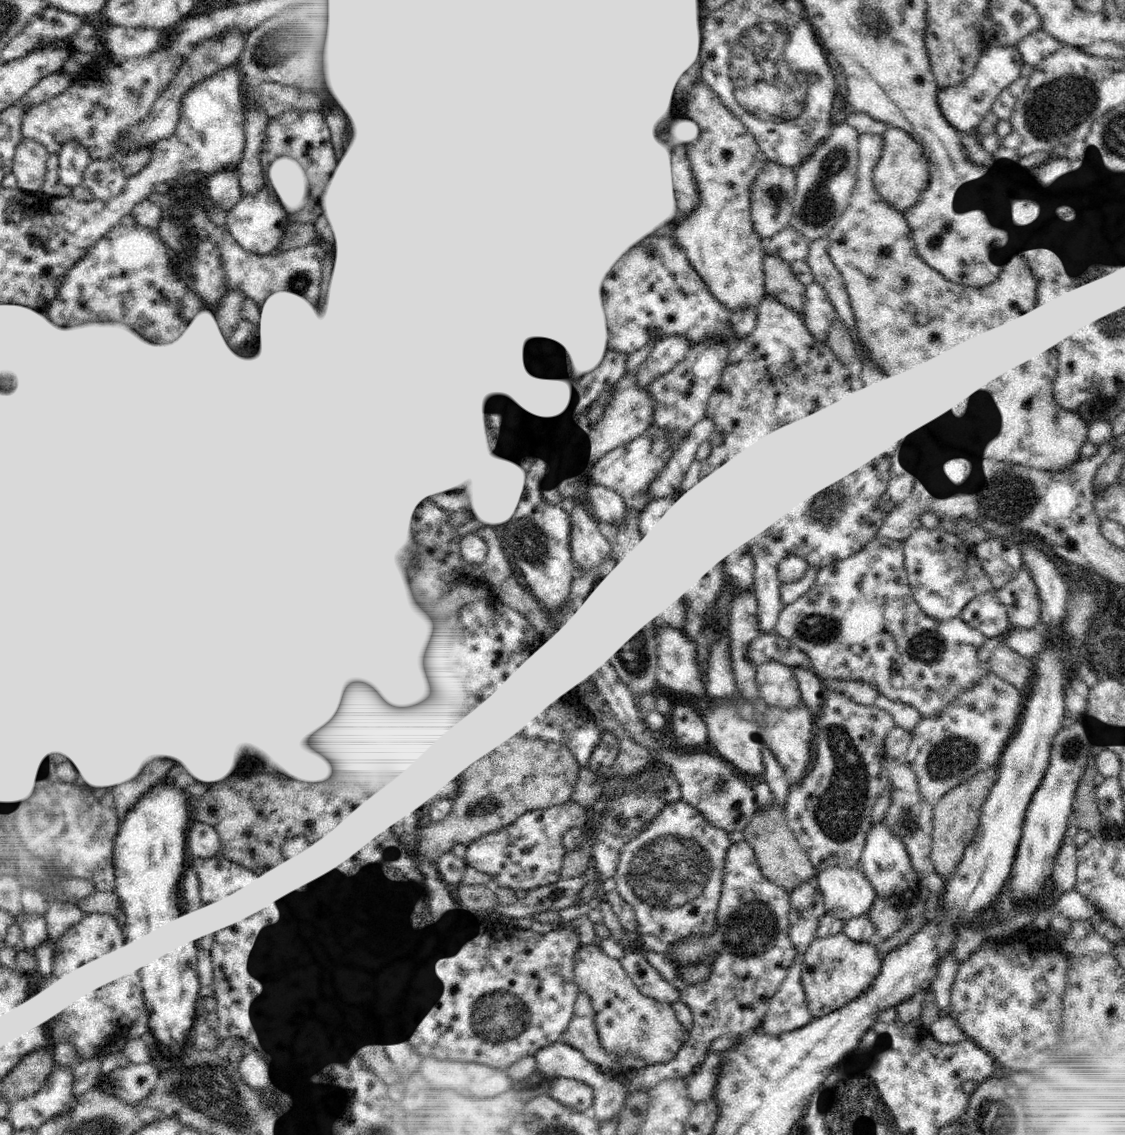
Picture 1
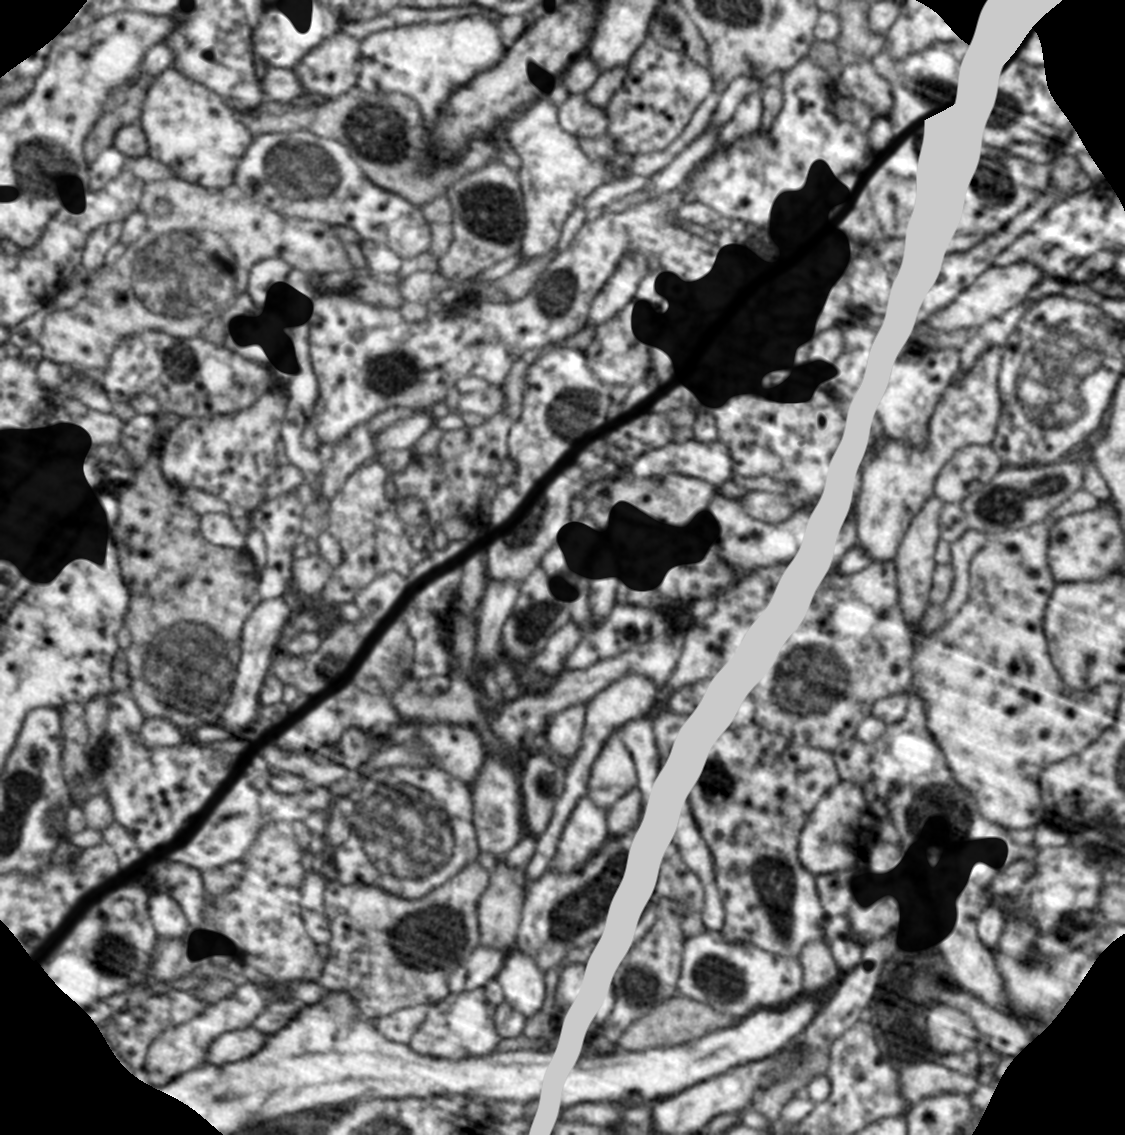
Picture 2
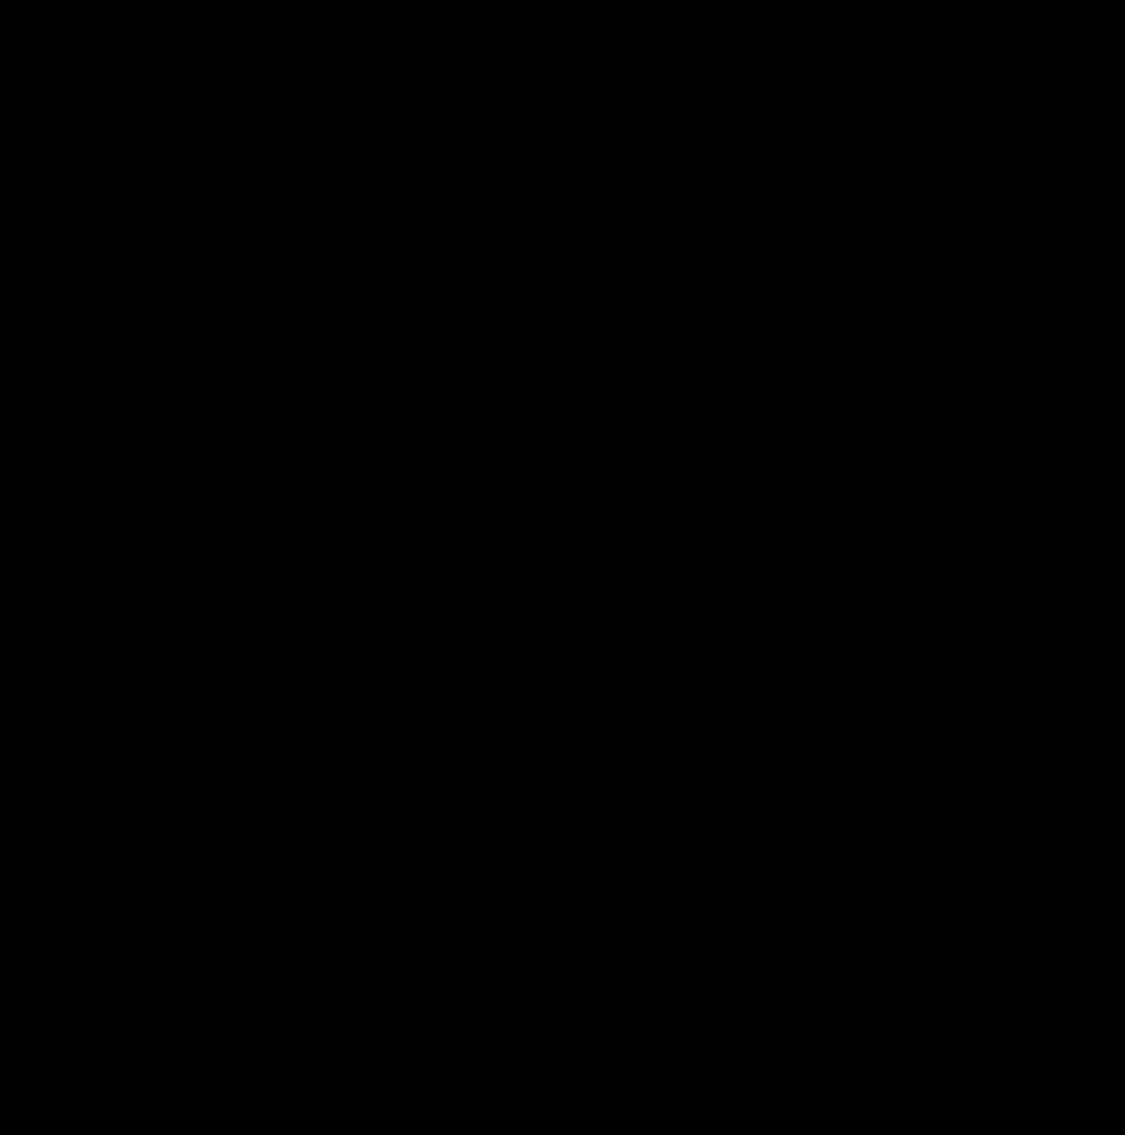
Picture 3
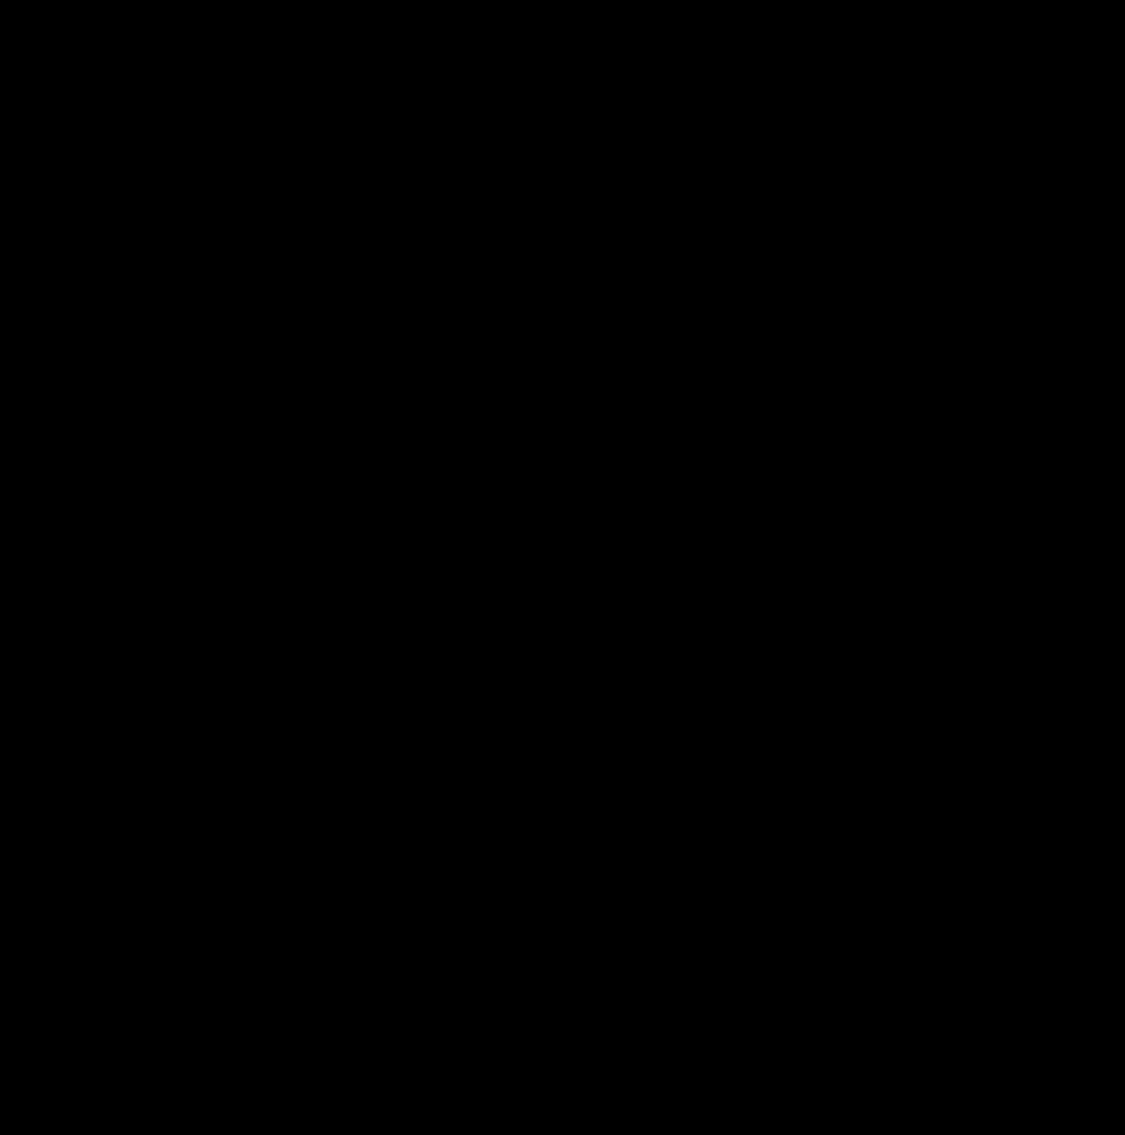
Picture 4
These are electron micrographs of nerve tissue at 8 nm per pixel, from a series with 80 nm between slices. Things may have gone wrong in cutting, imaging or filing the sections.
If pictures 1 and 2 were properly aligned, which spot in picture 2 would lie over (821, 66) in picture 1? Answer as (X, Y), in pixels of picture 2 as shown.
(1099, 406)

